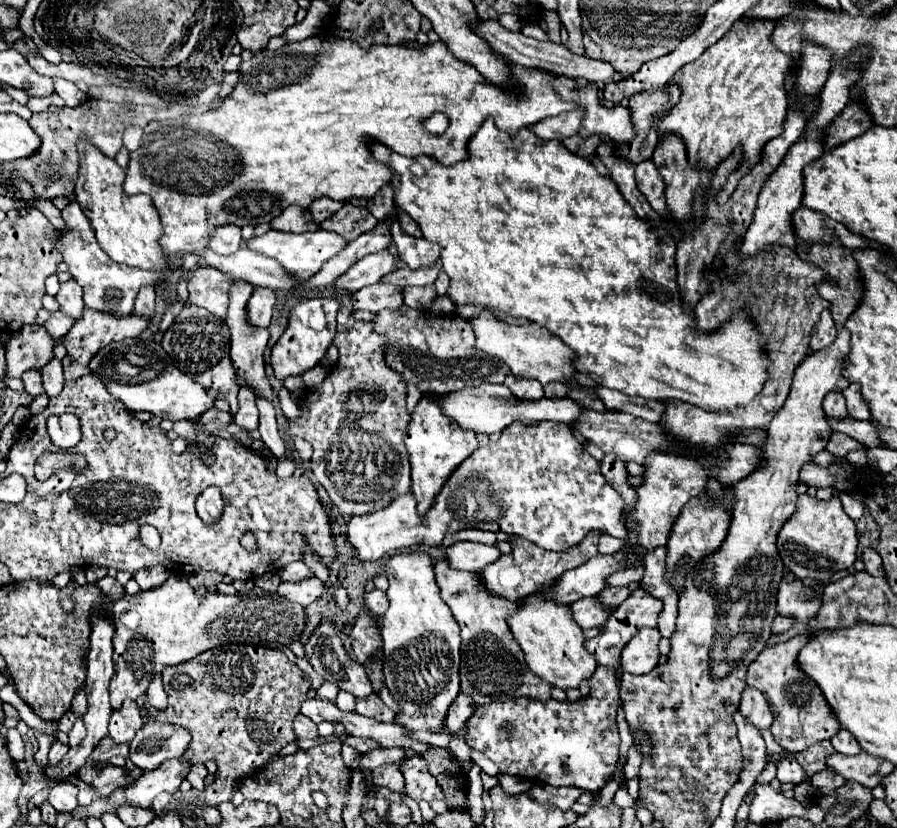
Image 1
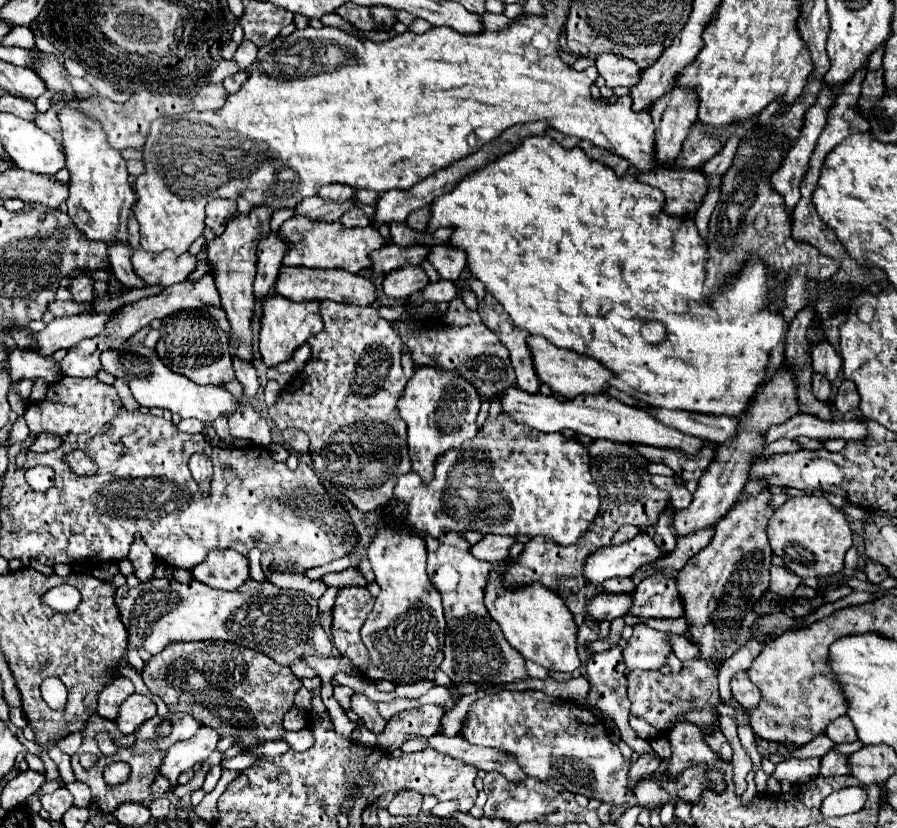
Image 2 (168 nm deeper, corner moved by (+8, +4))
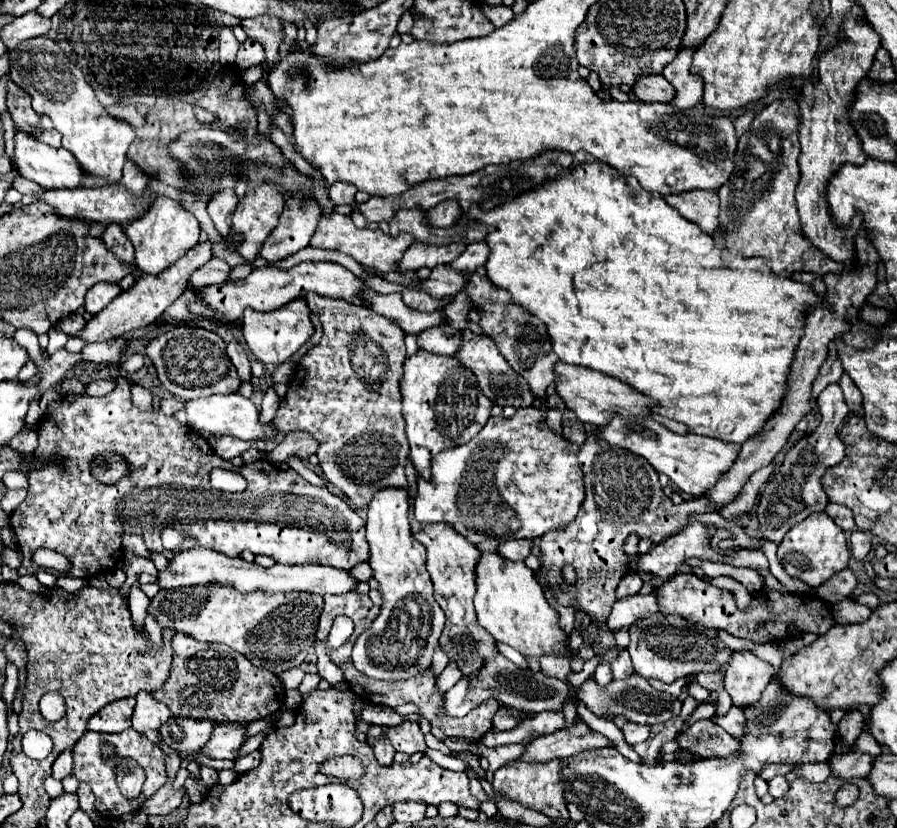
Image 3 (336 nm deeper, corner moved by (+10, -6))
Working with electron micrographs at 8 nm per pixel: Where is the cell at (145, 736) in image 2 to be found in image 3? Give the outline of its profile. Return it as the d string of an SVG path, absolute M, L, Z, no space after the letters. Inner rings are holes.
M191 720L191 722L187 722L185 732L183 732L183 738L177 740L173 744L173 748L177 752L193 752L193 750L199 750L209 740L213 726L215 726L215 722L209 722L209 720Z

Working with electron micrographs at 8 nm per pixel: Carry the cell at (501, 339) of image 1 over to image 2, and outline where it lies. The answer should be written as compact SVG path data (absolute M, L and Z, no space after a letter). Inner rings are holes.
M529 336L527 344L533 352L533 362L535 362L535 370L537 370L539 380L549 384L553 392L559 392L571 400L579 394L603 394L609 388L611 372L607 368L603 368L603 364L599 364L597 360L577 354L577 352L571 352L571 350L557 348L543 336Z

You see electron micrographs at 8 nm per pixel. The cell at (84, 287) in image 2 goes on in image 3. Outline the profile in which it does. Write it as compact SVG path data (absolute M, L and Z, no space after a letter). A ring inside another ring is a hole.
M97 284L97 286L93 286L85 294L85 304L83 304L85 312L97 314L97 310L103 310L119 292L121 292L121 288L117 284Z

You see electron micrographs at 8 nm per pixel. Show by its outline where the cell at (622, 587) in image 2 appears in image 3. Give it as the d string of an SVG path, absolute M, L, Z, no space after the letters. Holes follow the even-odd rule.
M625 574L625 578L621 578L621 582L617 586L617 598L635 596L635 594L639 594L641 586L643 586L641 576L637 576L637 574Z

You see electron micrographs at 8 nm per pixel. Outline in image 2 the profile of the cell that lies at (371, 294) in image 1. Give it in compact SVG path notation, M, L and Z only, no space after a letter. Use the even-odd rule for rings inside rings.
M421 266L395 268L385 274L381 292L389 298L407 298L407 296L423 290L429 284L431 284L431 280Z

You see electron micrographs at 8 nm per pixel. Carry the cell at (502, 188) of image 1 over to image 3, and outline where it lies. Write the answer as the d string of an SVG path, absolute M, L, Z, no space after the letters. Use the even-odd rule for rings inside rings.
M585 162L577 164L575 168L565 168L557 178L547 180L545 184L507 200L505 206L501 204L493 210L481 210L477 204L473 204L467 212L459 216L457 224L467 224L469 220L493 226L493 232L487 232L485 236L485 242L489 246L489 258L485 264L487 278L497 288L511 292L511 298L517 306L527 310L531 316L537 316L545 324L553 352L559 356L561 362L593 368L607 376L619 378L621 382L637 388L639 392L659 402L652 404L653 413L683 422L695 434L721 438L725 442L745 442L749 436L759 432L763 422L777 410L785 392L785 380L793 352L803 334L805 306L815 306L823 302L823 298L815 296L807 284L777 276L763 258L745 258L741 254L733 256L715 248L713 238L709 234L703 234L697 224L681 218L681 214L677 214L677 210L673 210L661 196L653 196L647 190L641 190L637 178L619 176L617 170L601 162Z

